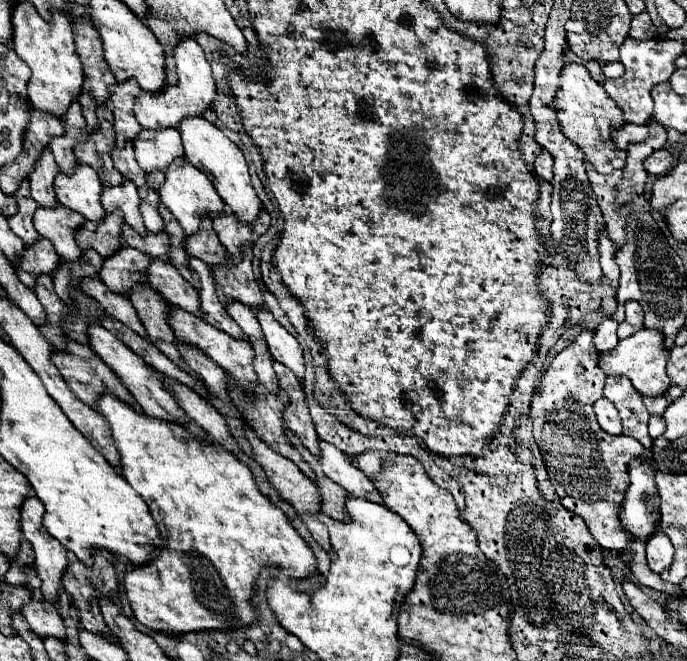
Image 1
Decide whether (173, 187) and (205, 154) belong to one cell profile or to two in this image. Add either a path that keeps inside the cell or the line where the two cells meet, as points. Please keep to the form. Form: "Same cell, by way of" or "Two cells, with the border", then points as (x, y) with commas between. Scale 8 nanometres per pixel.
Two cells, with the border (185, 157), (186, 160), (190, 161), (190, 164), (193, 164), (199, 171), (204, 172), (204, 174), (211, 178), (210, 182), (224, 201), (226, 210)

